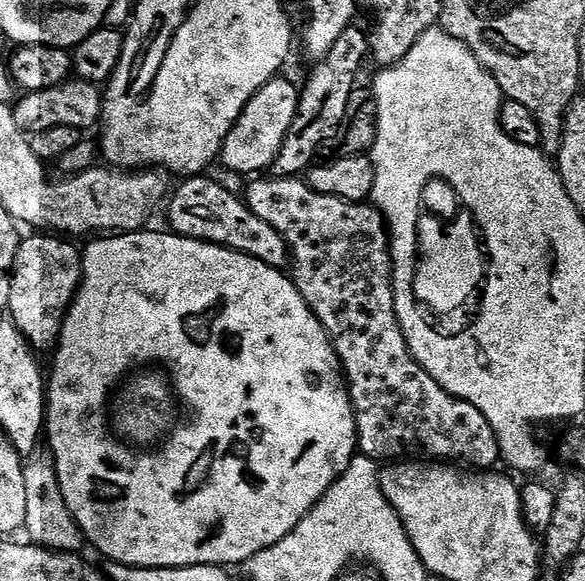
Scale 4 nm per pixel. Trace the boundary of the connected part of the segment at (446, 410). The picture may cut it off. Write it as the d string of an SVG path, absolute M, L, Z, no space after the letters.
M262 175L251 181L254 182L247 187L246 193L244 192L247 207L256 215L260 215L260 219L264 219L264 223L272 223L272 227L276 227L276 231L280 231L280 235L290 246L292 250L292 270L294 269L294 273L292 272L293 280L296 282L302 296L305 297L308 307L316 315L318 322L330 334L330 342L334 344L338 364L342 367L344 381L350 391L350 402L354 408L354 418L358 428L358 447L361 456L371 457L372 460L379 463L393 463L399 459L411 457L414 459L433 459L438 463L461 462L463 466L473 467L478 471L493 470L497 466L494 464L499 464L502 452L496 443L496 435L492 431L488 419L484 419L484 414L476 411L476 407L472 407L472 403L468 403L464 399L456 399L448 391L444 391L444 387L440 387L440 383L436 383L436 379L432 379L432 375L428 375L428 371L424 371L424 367L420 367L420 363L416 363L416 359L408 351L408 343L404 339L404 335L400 331L400 323L396 319L394 261L390 257L388 225L382 214L370 203L355 203L344 199L336 199L332 195L320 195L311 185L307 185L301 176L275 177L273 175Z

